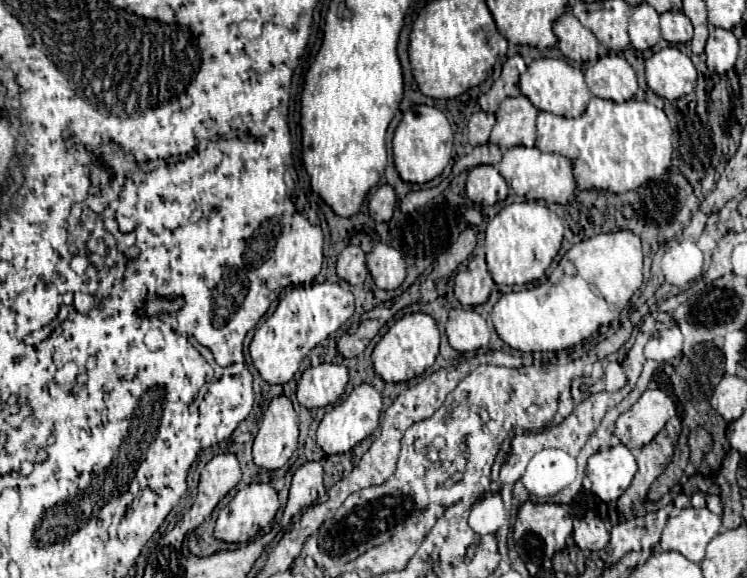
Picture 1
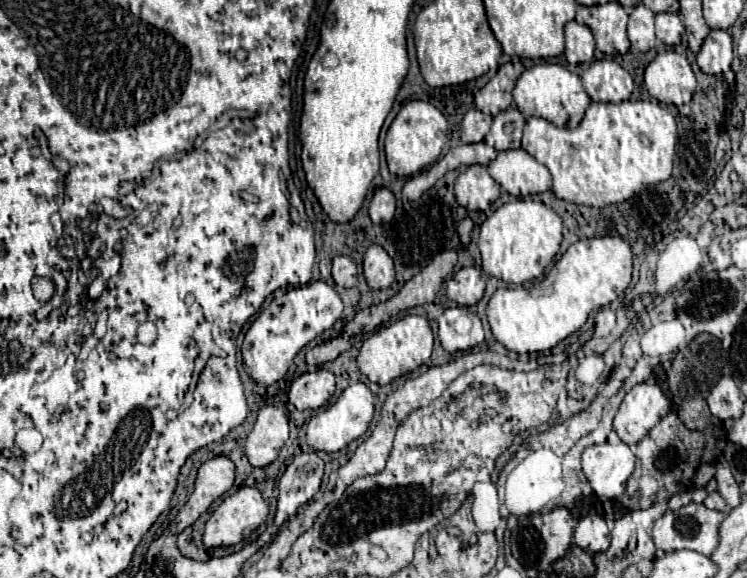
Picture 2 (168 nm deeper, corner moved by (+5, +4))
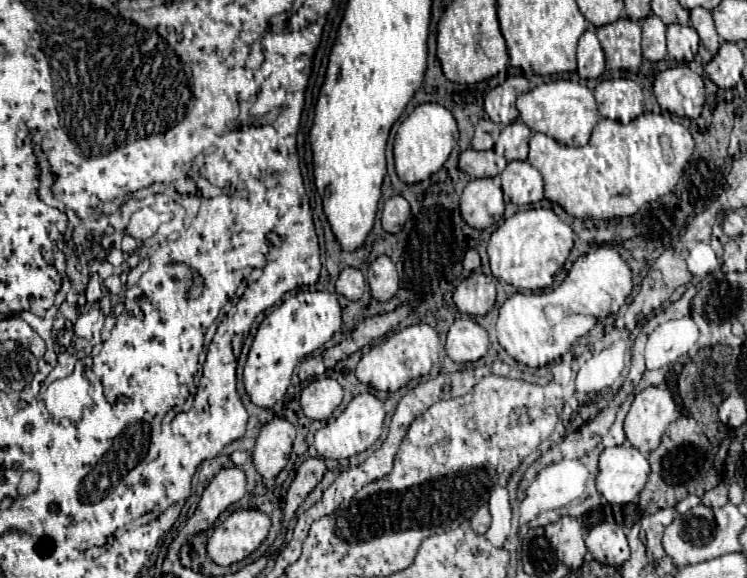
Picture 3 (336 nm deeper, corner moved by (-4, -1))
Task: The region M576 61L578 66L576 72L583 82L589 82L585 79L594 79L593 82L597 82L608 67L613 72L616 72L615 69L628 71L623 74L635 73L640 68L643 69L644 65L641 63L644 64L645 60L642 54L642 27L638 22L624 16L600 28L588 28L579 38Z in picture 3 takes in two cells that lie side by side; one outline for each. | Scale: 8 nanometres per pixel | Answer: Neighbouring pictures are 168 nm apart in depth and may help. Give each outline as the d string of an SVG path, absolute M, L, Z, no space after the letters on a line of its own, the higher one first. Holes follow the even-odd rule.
M626 16L596 28L595 33L601 42L607 67L611 71L623 69L623 74L635 73L643 69L645 63L642 54L642 27L638 22Z
M593 27L588 28L579 38L576 61L578 66L576 72L583 82L589 82L585 79L594 79L593 82L597 82L607 70L604 51Z

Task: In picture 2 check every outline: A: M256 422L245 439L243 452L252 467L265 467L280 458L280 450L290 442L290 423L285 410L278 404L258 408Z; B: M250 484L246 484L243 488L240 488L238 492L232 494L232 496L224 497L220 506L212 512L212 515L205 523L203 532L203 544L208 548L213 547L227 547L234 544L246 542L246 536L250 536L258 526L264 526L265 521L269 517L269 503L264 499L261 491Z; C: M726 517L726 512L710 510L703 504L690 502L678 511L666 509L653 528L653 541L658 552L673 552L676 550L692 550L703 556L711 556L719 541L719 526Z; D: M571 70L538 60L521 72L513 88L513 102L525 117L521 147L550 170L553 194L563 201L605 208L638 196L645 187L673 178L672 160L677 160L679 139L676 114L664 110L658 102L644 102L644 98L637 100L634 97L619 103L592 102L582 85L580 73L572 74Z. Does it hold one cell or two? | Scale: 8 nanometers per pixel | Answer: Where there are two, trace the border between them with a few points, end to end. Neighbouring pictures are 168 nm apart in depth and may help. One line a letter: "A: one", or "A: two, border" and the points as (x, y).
A: one
B: one
C: one
D: two, border (592, 102), (574, 127), (558, 126), (543, 117), (535, 115), (525, 119)

